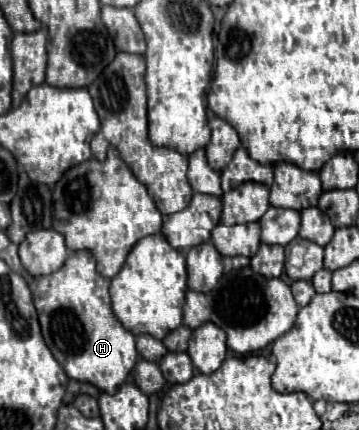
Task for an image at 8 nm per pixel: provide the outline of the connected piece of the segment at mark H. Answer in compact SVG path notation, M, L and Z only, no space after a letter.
M88 251L72 253L56 273L40 277L38 289L34 291L34 305L38 309L42 337L50 347L54 359L58 359L58 363L62 365L68 377L90 383L108 395L112 395L118 389L118 385L126 381L128 373L132 371L138 359L138 351L134 345L136 341L134 341L134 335L128 329L124 329L120 321L114 317L110 307L108 281L100 273L96 273L96 261Z

